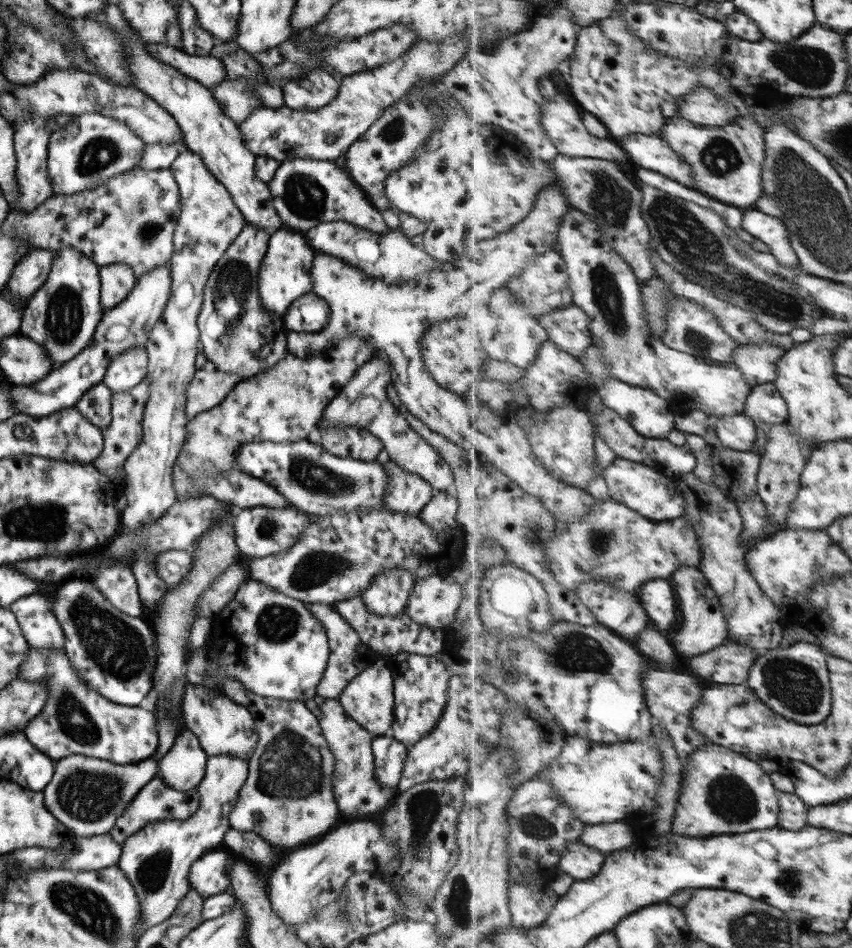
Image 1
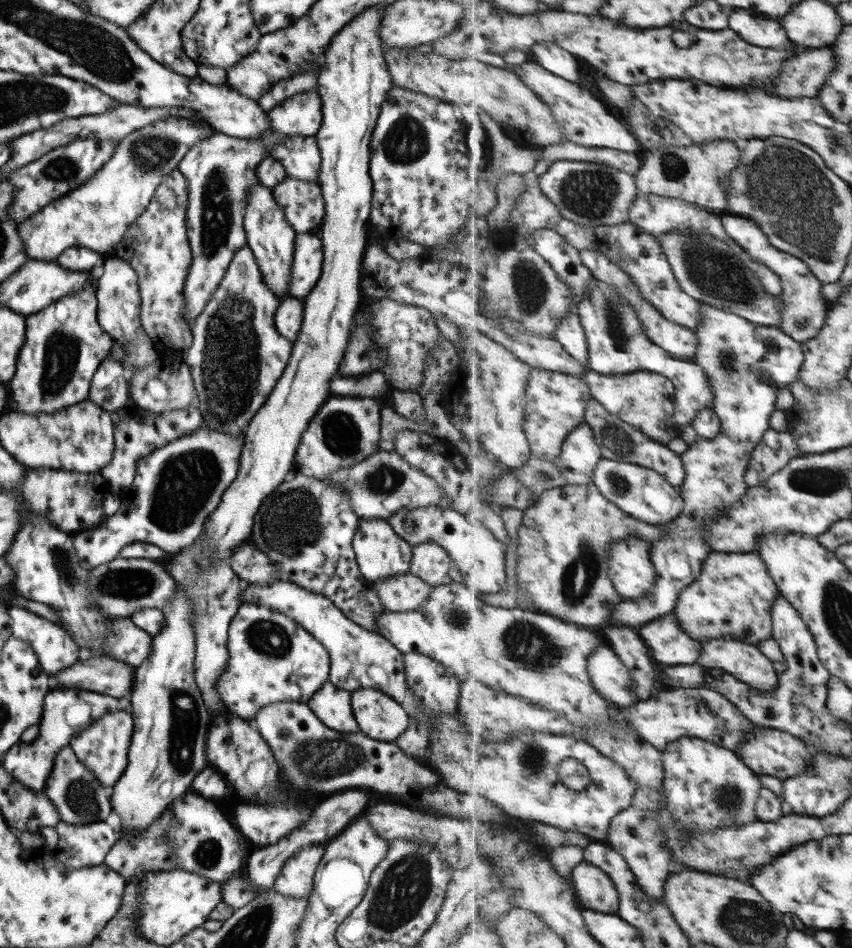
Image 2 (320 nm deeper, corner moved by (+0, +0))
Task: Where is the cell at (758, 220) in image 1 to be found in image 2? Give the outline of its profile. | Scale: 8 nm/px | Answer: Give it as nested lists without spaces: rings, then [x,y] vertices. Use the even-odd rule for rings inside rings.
[[[725,216],[725,218],[723,218],[723,224],[725,224],[725,230],[734,240],[736,247],[745,255],[751,255],[755,261],[765,264],[765,266],[775,271],[775,273],[781,277],[781,281],[783,282],[783,293],[780,295],[781,303],[783,303],[783,306],[780,307],[780,313],[783,317],[781,330],[801,344],[814,340],[821,333],[821,330],[824,329],[828,321],[828,312],[831,309],[831,304],[824,299],[823,292],[821,292],[821,288],[823,288],[824,284],[817,279],[817,276],[813,274],[808,264],[801,261],[801,258],[792,256],[791,254],[779,250],[776,246],[773,246],[773,243],[769,240],[769,236],[761,230],[761,227],[755,221],[747,218],[737,218],[737,216]]]

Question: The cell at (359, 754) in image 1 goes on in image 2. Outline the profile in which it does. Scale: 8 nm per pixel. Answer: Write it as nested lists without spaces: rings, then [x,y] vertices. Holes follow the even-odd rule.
[[[325,681],[316,690],[306,705],[313,714],[330,729],[343,734],[360,732],[350,707],[350,692]]]

